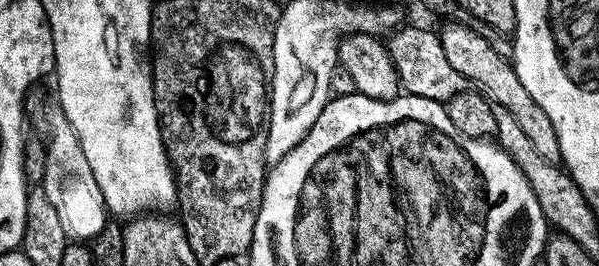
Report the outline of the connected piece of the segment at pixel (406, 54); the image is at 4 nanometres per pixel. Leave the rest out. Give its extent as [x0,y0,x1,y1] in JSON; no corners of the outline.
[385,26,469,104]

